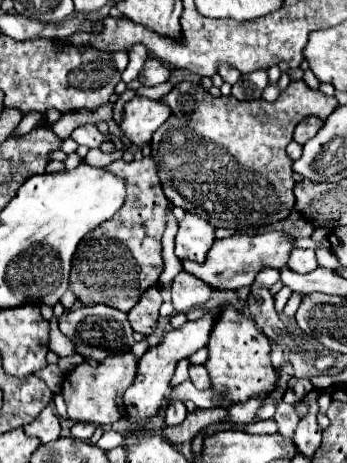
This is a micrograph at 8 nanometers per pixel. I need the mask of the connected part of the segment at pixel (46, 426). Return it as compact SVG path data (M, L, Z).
M52 407L42 409L42 413L30 425L24 427L24 433L30 435L30 437L38 437L44 445L50 443L50 441L56 441L60 437L58 415L54 413Z

